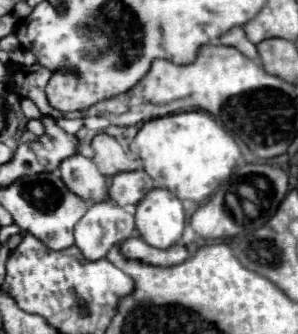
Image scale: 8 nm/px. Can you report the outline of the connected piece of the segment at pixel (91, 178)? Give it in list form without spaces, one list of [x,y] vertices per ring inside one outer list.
[[[74,154],[74,158],[66,158],[60,166],[62,180],[66,182],[66,188],[74,194],[78,194],[82,200],[92,202],[106,202],[108,196],[108,180],[100,174],[100,170],[94,166],[92,160],[84,158],[82,154]]]

